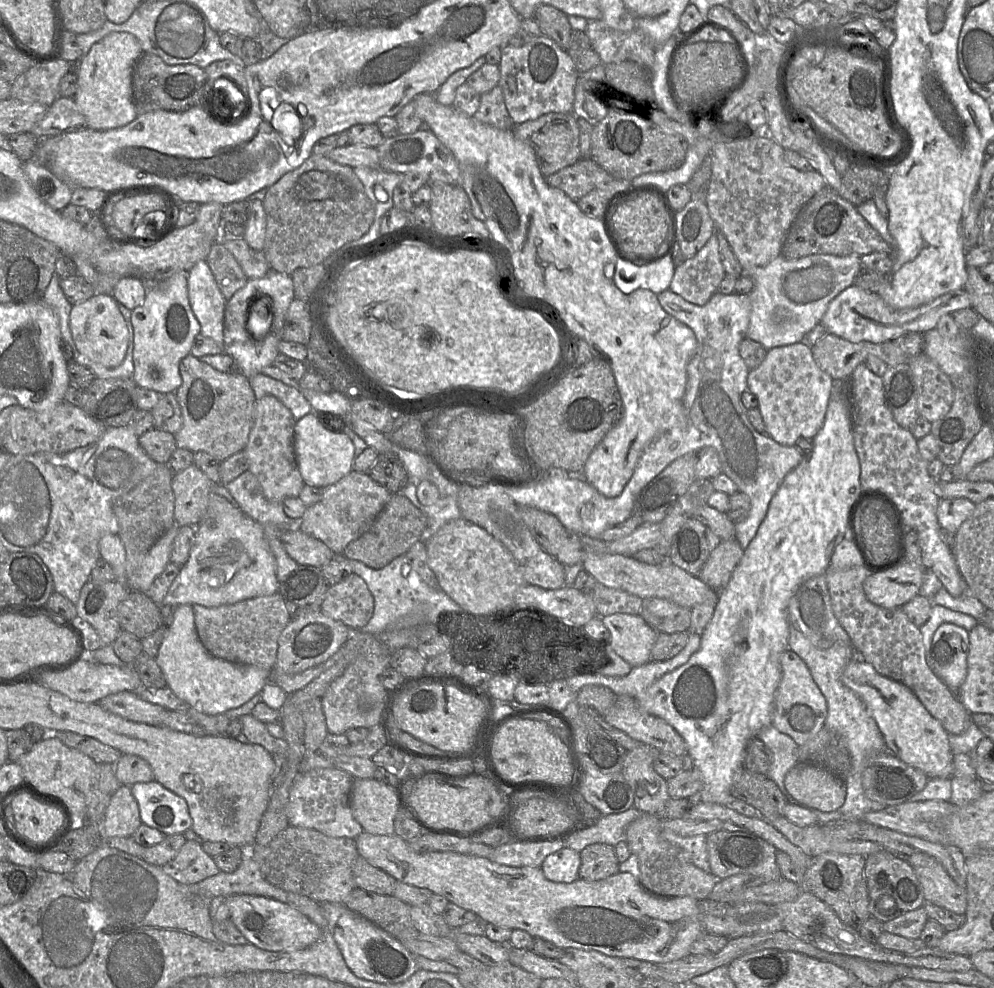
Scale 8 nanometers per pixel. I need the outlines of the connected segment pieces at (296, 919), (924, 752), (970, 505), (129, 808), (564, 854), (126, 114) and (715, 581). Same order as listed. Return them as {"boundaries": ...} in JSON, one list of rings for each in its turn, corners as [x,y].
{"boundaries":[[[[236,894],[226,897],[230,917],[247,941],[269,951],[304,949],[321,937],[321,928],[295,907],[264,896]]],[[[859,657],[846,665],[841,680],[865,703],[890,753],[905,764],[921,770],[928,778],[950,778],[954,768],[954,754],[949,744],[948,732],[907,686],[882,676]]],[[[966,498],[940,499],[937,519],[946,535],[955,535],[974,512],[976,504]]],[[[121,785],[112,796],[100,823],[102,843],[107,838],[130,837],[141,823],[131,786]]],[[[564,847],[548,855],[540,868],[552,882],[571,883],[579,878],[580,863],[580,852]]],[[[111,32],[93,44],[78,63],[72,63],[78,78],[74,101],[86,118],[88,128],[98,131],[125,126],[138,116],[133,103],[134,64],[143,53],[136,37],[128,32]]],[[[736,538],[721,541],[711,552],[698,578],[714,591],[720,592],[728,584],[743,554],[744,549]]]]}

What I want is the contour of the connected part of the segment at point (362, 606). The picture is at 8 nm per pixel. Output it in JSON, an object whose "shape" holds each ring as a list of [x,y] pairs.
{"shape":[[[353,572],[339,583],[329,586],[320,610],[325,615],[343,622],[350,629],[361,629],[373,616],[374,596],[366,582]]]}

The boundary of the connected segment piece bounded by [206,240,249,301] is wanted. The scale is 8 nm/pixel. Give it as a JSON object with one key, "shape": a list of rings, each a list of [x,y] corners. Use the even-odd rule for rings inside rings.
{"shape":[[[220,240],[213,243],[206,261],[226,301],[249,280],[240,262]]]}

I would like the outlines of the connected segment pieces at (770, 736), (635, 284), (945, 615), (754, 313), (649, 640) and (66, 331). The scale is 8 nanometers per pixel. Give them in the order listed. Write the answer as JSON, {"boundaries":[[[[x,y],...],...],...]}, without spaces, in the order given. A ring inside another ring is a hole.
{"boundaries":[[[[773,725],[762,729],[758,738],[770,752],[770,769],[767,776],[774,781],[787,800],[792,801],[785,788],[784,779],[789,770],[798,763],[797,744]]],[[[669,255],[644,266],[636,266],[617,258],[613,278],[616,286],[624,293],[643,288],[659,294],[669,288],[674,271],[675,264]]],[[[933,605],[929,619],[919,628],[923,636],[925,655],[931,646],[935,631],[944,623],[952,623],[970,631],[978,624],[978,620],[970,615],[953,611],[944,606]]],[[[780,254],[765,266],[744,270],[754,281],[754,287],[748,294],[751,314],[746,337],[760,343],[766,350],[803,341],[806,334],[821,322],[829,303],[854,284],[862,270],[860,258],[856,254],[813,254],[788,260]],[[777,307],[785,308],[789,312],[788,318],[781,322],[773,321]]],[[[615,613],[601,617],[610,633],[609,647],[617,654],[617,640],[621,658],[632,665],[650,662],[651,650],[658,637],[656,632],[640,615]]],[[[55,273],[46,288],[42,300],[50,306],[59,318],[60,331],[64,345],[72,345],[76,348],[70,330],[70,313],[73,305],[67,300],[60,286],[60,277]]]]}

